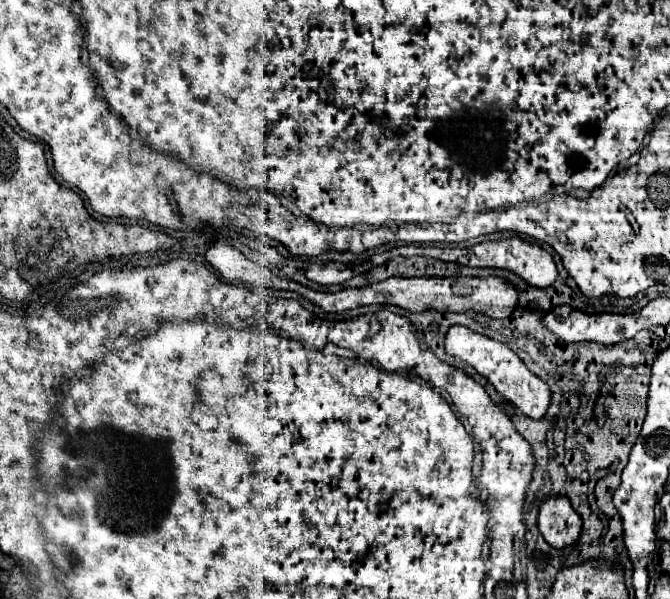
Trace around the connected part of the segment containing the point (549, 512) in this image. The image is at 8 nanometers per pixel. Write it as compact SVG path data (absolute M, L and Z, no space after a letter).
M550 496L540 504L538 528L552 548L566 548L578 542L582 518L566 496Z

